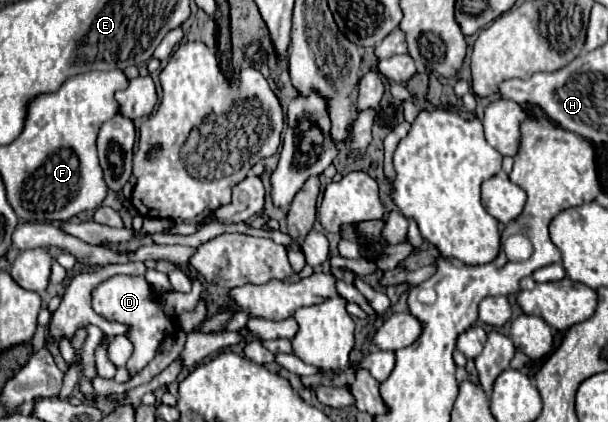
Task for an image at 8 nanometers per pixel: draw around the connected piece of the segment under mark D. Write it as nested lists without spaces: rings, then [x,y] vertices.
[[[116,275],[104,283],[100,283],[92,293],[92,307],[98,315],[102,315],[106,321],[122,323],[128,327],[126,337],[134,345],[134,353],[130,361],[126,363],[128,371],[136,375],[140,369],[144,369],[156,355],[156,349],[164,343],[164,339],[176,331],[174,317],[166,315],[162,309],[160,299],[150,299],[152,289],[146,283],[144,277],[130,277],[130,275]]]

